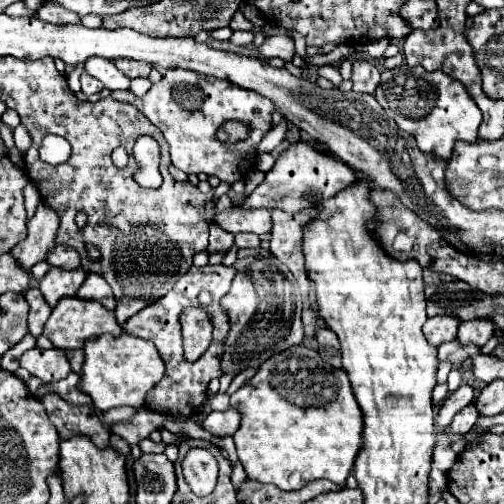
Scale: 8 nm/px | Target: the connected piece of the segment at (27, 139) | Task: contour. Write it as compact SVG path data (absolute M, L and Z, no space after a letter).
M23 124L13 130L13 138L15 138L15 146L17 146L17 150L19 150L19 156L25 156L25 152L27 152L29 146L31 146L31 136L29 136L29 132L25 130Z

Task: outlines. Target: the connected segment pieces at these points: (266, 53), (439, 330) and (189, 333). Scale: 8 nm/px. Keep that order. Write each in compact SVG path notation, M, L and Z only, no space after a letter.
M277 34L277 36L269 36L263 42L263 46L259 48L259 52L265 60L269 60L273 56L279 56L285 62L289 62L295 56L295 46L293 46L293 40L287 34Z
M437 314L437 316L427 318L427 322L423 326L423 334L429 340L429 344L441 346L441 344L457 338L459 324L461 324L461 320L453 314Z
M187 308L181 312L181 326L185 358L195 362L197 354L205 354L213 340L213 322L203 308Z

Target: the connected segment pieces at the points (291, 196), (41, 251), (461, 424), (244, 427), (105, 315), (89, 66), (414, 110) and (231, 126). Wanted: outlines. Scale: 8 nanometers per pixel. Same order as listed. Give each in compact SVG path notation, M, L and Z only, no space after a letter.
M311 142L291 144L277 158L275 166L265 174L263 184L245 200L243 206L249 208L281 208L285 212L301 212L305 208L315 208L321 200L335 196L337 192L349 188L357 180L357 172L345 162L339 162L327 148L313 146Z
M39 202L35 216L27 222L29 236L21 246L15 246L11 250L13 258L25 266L25 270L31 270L31 266L45 258L45 254L55 246L55 234L59 228L59 214L47 206L45 202Z
M471 402L471 404L465 406L461 412L455 414L449 430L451 430L453 434L457 434L457 436L465 436L465 434L475 426L477 418L479 418L479 410L477 410L477 406Z
M293 346L265 360L259 372L231 396L231 406L243 416L241 428L233 434L233 440L247 478L275 484L281 490L299 490L319 478L345 486L353 462L363 448L363 416L349 390L349 378L343 368L323 362L317 352L305 346Z
M61 298L61 302L57 302L57 306L53 308L45 328L43 328L43 336L47 336L55 348L67 350L67 348L83 348L85 340L91 338L93 334L113 334L119 336L123 330L115 320L115 314L111 310L105 310L105 306L101 306L101 302L93 302L93 300L81 300L81 298Z
M91 58L85 62L85 72L101 80L107 90L127 90L131 84L129 78L125 78L125 74L121 74L107 58Z
M409 64L385 70L381 74L375 98L381 102L381 106L385 106L385 112L389 112L389 118L393 118L401 130L413 134L419 150L425 150L425 154L431 152L437 158L449 160L457 140L477 142L477 130L483 114L467 94L465 86L441 70L427 72L421 66Z
M231 120L231 122L225 122L219 128L217 140L221 140L221 142L241 142L241 140L247 140L249 138L249 130L251 130L249 124Z

